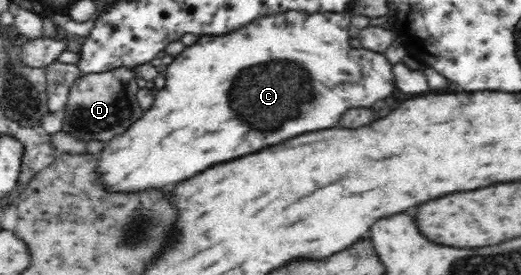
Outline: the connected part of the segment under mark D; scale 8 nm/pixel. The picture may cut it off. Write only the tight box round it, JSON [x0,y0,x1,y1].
[61,67,143,142]

